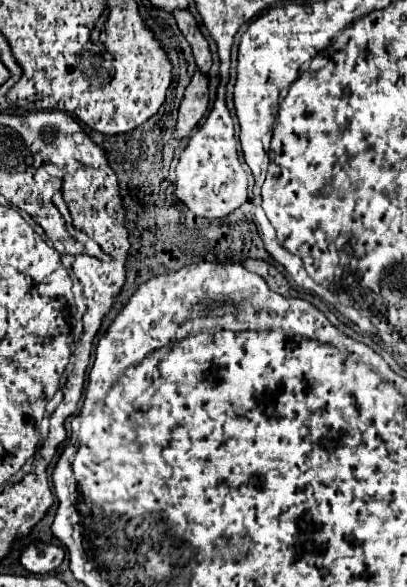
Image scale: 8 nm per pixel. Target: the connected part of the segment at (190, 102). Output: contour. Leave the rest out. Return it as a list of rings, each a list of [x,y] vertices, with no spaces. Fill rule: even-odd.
[[[195,73],[191,79],[191,85],[185,91],[185,97],[181,101],[179,107],[179,117],[177,117],[177,125],[175,125],[175,139],[183,139],[189,137],[191,131],[197,127],[197,123],[201,121],[201,117],[207,111],[207,103],[209,103],[209,91],[207,91],[209,79],[203,73]]]

